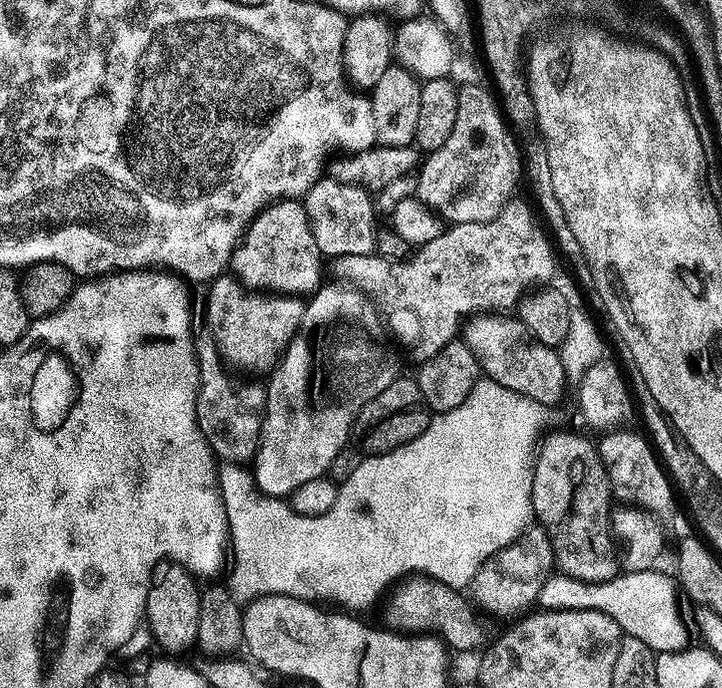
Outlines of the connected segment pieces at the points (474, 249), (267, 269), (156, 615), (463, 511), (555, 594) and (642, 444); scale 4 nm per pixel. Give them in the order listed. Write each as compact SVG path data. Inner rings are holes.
M513 198L508 201L508 205L501 210L492 220L488 220L485 224L472 222L470 224L453 224L445 227L440 235L430 241L429 244L424 245L417 251L416 257L413 255L411 258L405 259L403 262L393 262L384 259L379 254L371 256L363 256L362 254L354 254L353 256L337 256L335 257L334 264L340 267L340 272L345 281L351 282L353 285L360 287L363 291L367 292L369 297L375 298L381 305L387 304L390 311L392 311L392 328L400 335L402 343L412 348L412 352L417 356L417 361L423 362L429 360L434 354L438 354L438 350L442 350L446 345L452 343L461 335L462 325L465 323L464 316L472 316L475 312L484 312L480 314L504 314L507 308L515 309L517 305L525 299L526 293L529 290L535 289L535 284L542 284L544 286L548 279L556 272L556 260L558 261L557 253L554 251L553 241L550 239L549 233L542 227L541 221L538 219L537 213L534 211L533 205L527 200L519 200Z
M281 198L269 204L267 208L261 209L253 217L232 252L230 268L253 290L269 290L274 294L311 294L322 284L320 263L322 257L318 250L318 242L314 242L314 234L310 230L310 218L306 214L303 203L296 198Z
M161 560L152 570L152 584L148 587L148 597L144 607L146 626L152 631L152 639L165 648L165 653L180 654L196 644L198 634L198 606L200 605L201 585L197 577L183 564L175 560Z
M482 378L479 383L476 384L472 393L466 398L466 402L462 406L458 406L454 410L449 412L441 412L439 414L433 415L428 421L426 430L422 430L422 434L418 434L418 438L414 438L410 442L406 442L402 446L398 446L394 450L389 452L381 452L379 454L368 454L363 457L361 464L356 470L346 480L344 483L339 485L336 501L334 506L326 513L321 516L303 516L294 511L283 499L271 498L263 494L259 494L256 491L253 478L249 469L247 467L241 466L239 464L229 464L227 462L221 463L218 468L218 487L220 490L220 497L224 503L225 516L228 519L228 538L230 541L230 567L227 569L228 580L226 579L226 587L229 592L232 593L232 597L236 599L237 602L252 602L256 600L257 597L264 596L293 596L298 600L307 600L309 602L322 602L320 600L325 600L328 604L337 604L337 609L347 610L352 614L360 614L356 612L364 612L367 608L372 608L380 600L380 595L391 586L395 580L403 581L405 578L411 577L413 574L423 574L425 577L429 577L433 580L440 581L450 588L455 588L457 590L464 590L471 585L474 577L478 574L479 570L496 552L502 551L504 547L510 546L514 541L520 536L526 528L533 523L534 517L532 515L532 465L534 463L534 457L538 451L538 435L540 427L544 424L544 414L546 414L546 408L540 404L536 404L532 400L528 400L522 394L515 393L514 390L508 390L506 386L499 385L498 382L489 380L487 378Z
M649 570L624 572L606 582L582 582L578 578L570 578L563 574L552 574L541 588L538 604L541 609L549 612L601 612L618 622L624 636L633 636L646 642L646 646L650 646L653 653L678 652L689 640L680 614L676 610L678 588L673 577L668 576L663 576L660 570Z
M609 431L607 434L601 435L604 437L598 440L600 457L612 487L613 497L624 506L639 506L656 510L656 507L668 495L673 495L674 488L670 483L670 477L662 467L649 437L644 434L639 436L636 432L624 431Z

